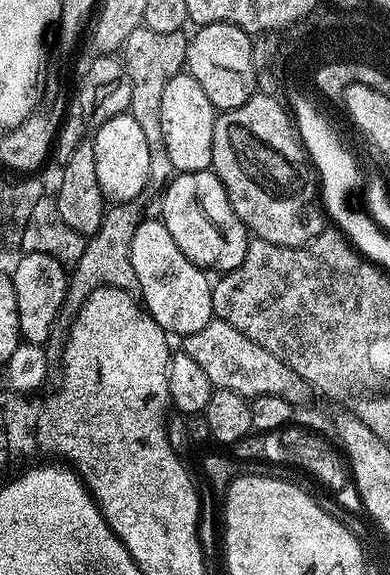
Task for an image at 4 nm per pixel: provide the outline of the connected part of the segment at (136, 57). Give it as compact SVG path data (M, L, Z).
M138 26L130 37L126 37L122 48L122 62L130 77L130 105L128 111L138 121L138 125L150 145L150 177L148 178L147 193L134 197L125 203L109 206L104 213L102 225L85 242L82 257L71 268L68 281L68 298L60 311L60 319L71 320L80 306L99 287L117 287L122 291L137 290L134 277L134 265L130 265L130 241L134 241L134 229L149 214L151 205L150 195L159 196L173 177L170 157L166 154L166 141L162 141L162 89L166 89L166 81L170 77L181 74L185 66L184 58L188 52L189 36L184 31L174 33L154 33L154 29Z

